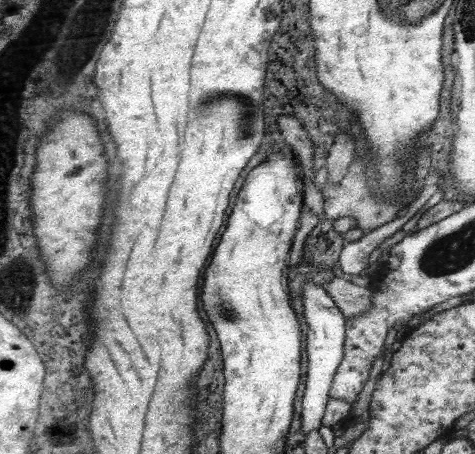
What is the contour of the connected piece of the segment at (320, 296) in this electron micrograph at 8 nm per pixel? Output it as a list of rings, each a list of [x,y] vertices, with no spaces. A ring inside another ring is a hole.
[[[306,281],[303,285],[303,307],[308,325],[307,356],[308,369],[306,391],[302,398],[302,430],[307,434],[312,430],[319,430],[323,426],[323,416],[327,404],[331,400],[331,387],[334,385],[334,376],[338,373],[346,356],[347,321],[341,307],[325,288],[315,286],[313,282]]]

